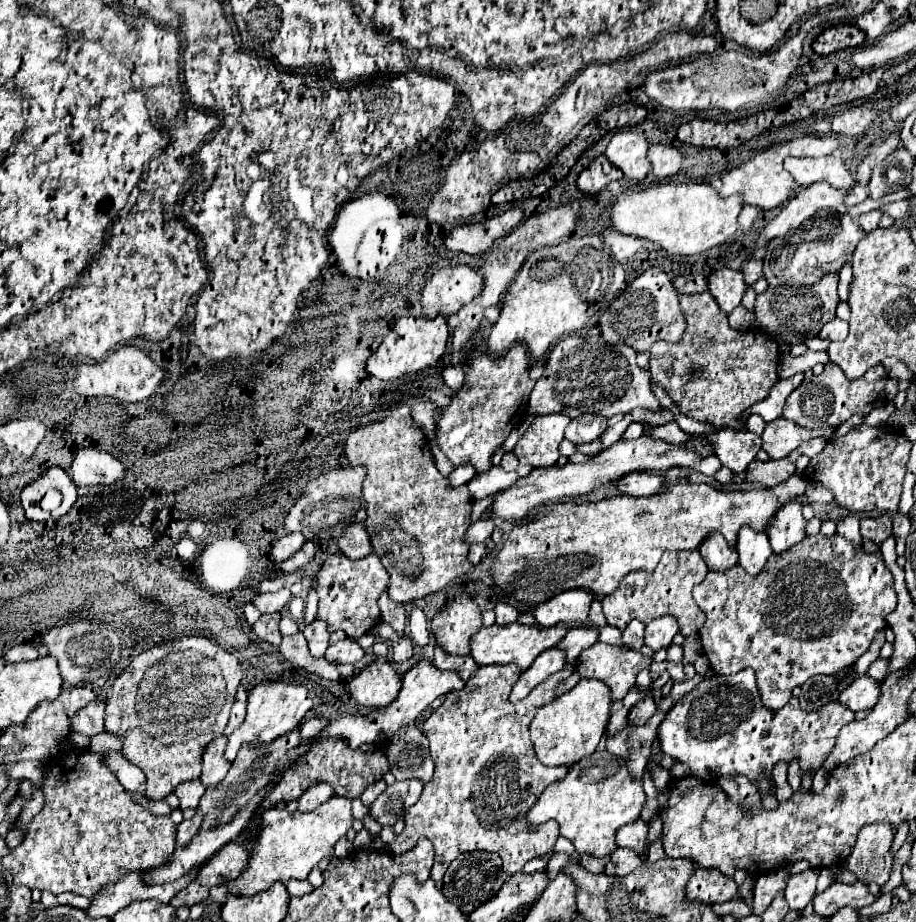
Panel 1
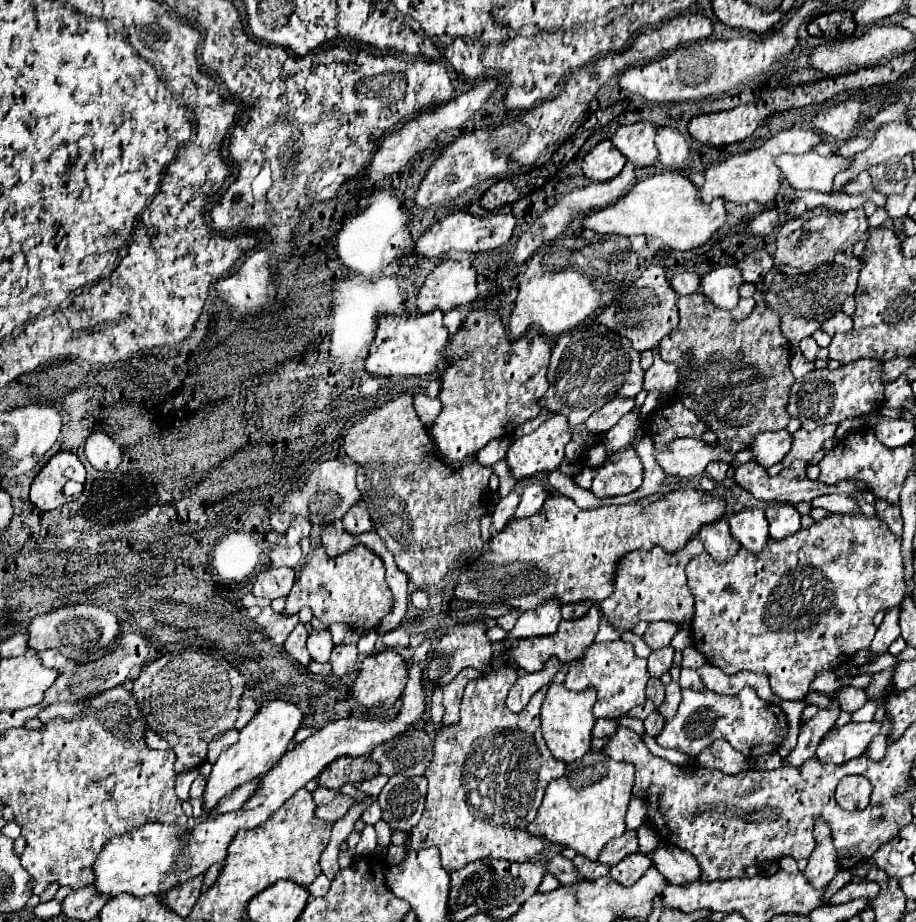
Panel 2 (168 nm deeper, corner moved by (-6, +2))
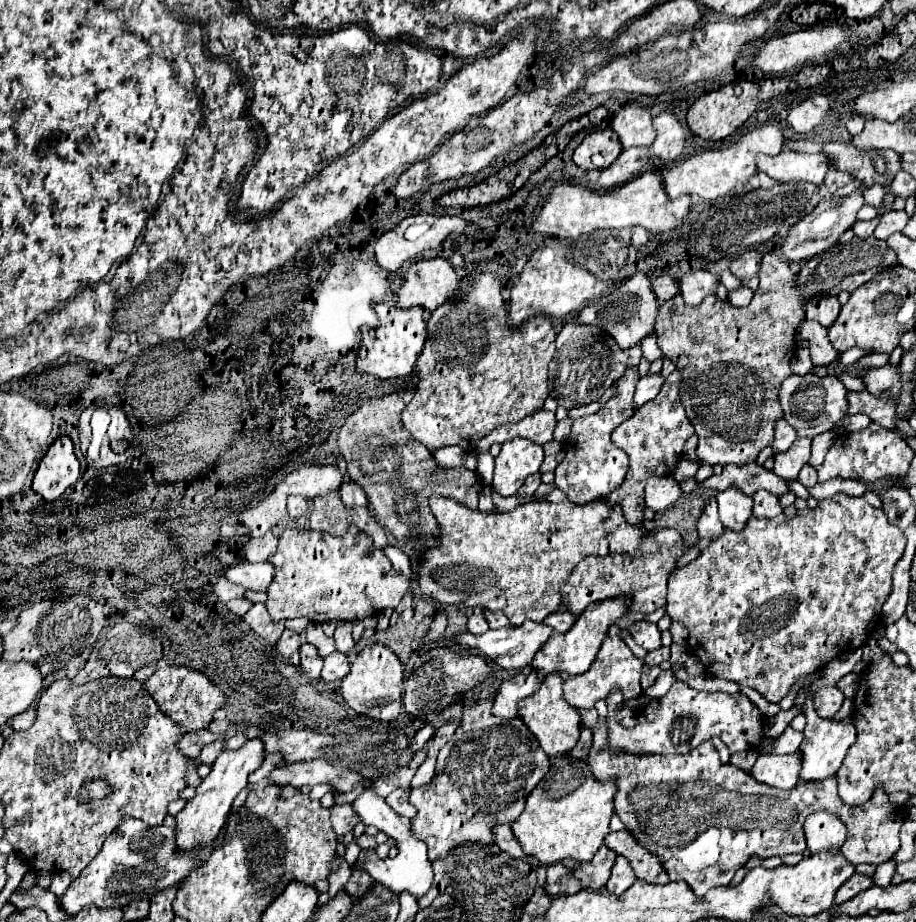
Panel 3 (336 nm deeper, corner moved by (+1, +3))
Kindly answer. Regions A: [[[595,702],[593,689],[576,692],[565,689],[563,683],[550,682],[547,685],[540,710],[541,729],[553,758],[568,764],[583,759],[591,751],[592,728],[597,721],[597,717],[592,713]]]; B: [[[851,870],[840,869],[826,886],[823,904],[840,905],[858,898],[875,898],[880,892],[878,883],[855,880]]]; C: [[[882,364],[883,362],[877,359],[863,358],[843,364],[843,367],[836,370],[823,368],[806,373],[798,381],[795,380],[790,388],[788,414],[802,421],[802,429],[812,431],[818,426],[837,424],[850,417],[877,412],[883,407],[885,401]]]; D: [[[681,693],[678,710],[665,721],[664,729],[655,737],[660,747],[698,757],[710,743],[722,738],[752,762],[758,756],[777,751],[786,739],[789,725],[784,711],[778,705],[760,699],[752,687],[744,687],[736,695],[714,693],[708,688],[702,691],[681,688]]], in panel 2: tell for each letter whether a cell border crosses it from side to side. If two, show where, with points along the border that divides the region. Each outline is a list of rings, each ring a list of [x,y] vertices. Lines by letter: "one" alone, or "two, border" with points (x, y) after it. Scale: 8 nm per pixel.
A: one
B: two, border (854, 879), (843, 885), (828, 900), (829, 903)
C: one
D: one

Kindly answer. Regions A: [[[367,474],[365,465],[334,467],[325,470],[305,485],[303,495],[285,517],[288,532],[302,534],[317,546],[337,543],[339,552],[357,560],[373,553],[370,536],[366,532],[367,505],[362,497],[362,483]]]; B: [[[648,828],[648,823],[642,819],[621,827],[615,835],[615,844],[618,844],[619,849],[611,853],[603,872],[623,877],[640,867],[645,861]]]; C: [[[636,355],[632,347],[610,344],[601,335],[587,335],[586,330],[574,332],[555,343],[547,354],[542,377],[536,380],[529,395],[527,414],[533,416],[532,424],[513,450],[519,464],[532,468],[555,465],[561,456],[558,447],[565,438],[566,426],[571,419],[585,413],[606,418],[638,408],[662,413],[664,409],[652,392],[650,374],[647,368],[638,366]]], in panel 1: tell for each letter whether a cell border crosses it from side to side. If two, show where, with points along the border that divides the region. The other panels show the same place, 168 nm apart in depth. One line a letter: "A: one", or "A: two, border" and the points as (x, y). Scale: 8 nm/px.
A: two, border (364, 524), (350, 524), (336, 539), (337, 542)
B: two, border (619, 848), (631, 848), (643, 857)
C: two, border (533, 416), (535, 414), (562, 412), (571, 418)

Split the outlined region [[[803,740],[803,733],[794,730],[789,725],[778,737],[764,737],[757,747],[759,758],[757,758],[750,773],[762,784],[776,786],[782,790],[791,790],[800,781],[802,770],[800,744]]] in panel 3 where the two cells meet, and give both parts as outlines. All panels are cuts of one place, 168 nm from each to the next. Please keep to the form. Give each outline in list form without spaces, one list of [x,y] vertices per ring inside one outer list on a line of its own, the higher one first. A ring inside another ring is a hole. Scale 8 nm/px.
[[[787,726],[778,737],[764,737],[757,747],[760,755],[787,755],[800,750],[803,733]]]
[[[801,749],[787,755],[759,755],[751,774],[757,781],[782,790],[791,790],[800,781]]]

